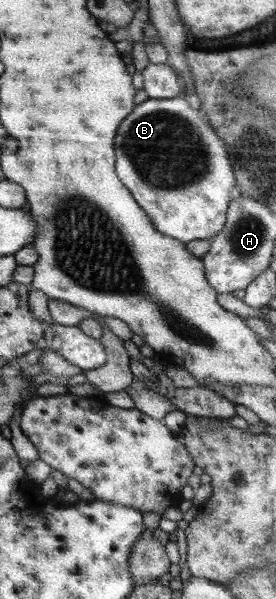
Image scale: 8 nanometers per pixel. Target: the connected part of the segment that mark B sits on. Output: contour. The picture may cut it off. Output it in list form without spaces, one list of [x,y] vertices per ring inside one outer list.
[[[184,96],[170,99],[151,98],[138,104],[133,112],[130,112],[117,127],[117,136],[115,136],[115,164],[114,171],[119,180],[131,191],[131,196],[137,201],[137,205],[147,212],[153,227],[160,234],[170,238],[175,238],[179,242],[187,243],[195,240],[207,240],[211,242],[215,235],[223,230],[223,225],[227,223],[227,208],[231,202],[229,197],[230,190],[236,186],[236,180],[231,166],[230,154],[227,152],[226,144],[218,137],[215,129],[208,123],[207,118],[200,109],[192,108]]]

